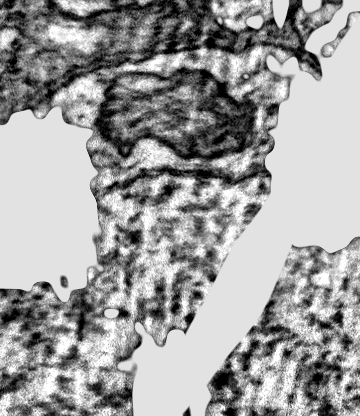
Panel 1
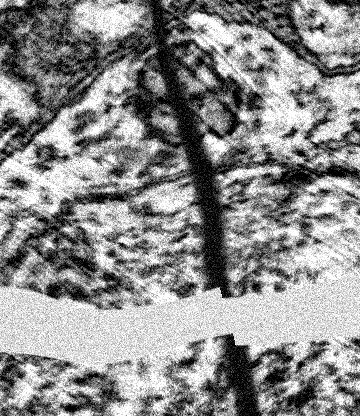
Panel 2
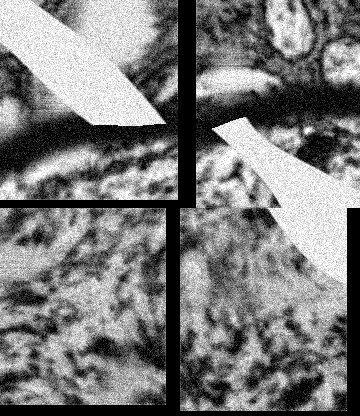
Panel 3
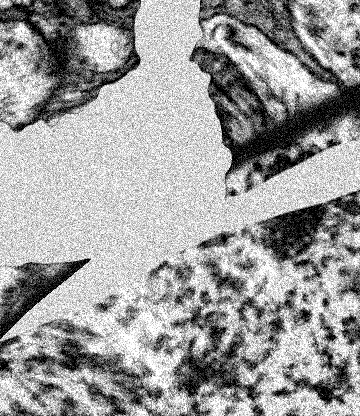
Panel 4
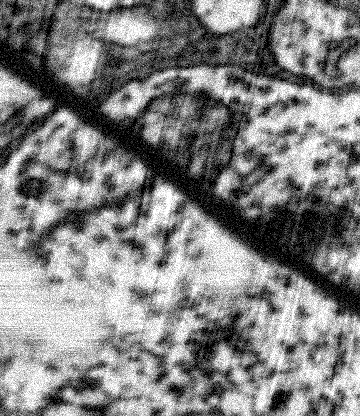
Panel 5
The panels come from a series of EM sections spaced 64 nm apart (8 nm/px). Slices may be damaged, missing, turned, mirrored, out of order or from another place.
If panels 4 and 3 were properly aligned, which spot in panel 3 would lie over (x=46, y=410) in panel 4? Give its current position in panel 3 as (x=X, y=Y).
(x=35, y=372)

